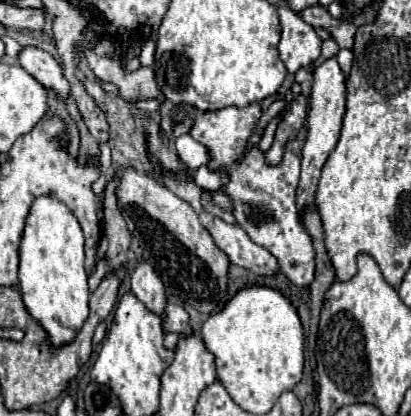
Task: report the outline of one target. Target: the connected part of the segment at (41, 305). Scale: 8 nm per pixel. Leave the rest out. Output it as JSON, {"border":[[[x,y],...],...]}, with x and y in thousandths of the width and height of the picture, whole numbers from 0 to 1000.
{"border":[[[92,474],[63,526],[49,584],[49,700],[73,762],[117,800],[117,825],[156,834],[214,767],[214,661],[204,651],[204,565],[170,502],[131,474]]]}

